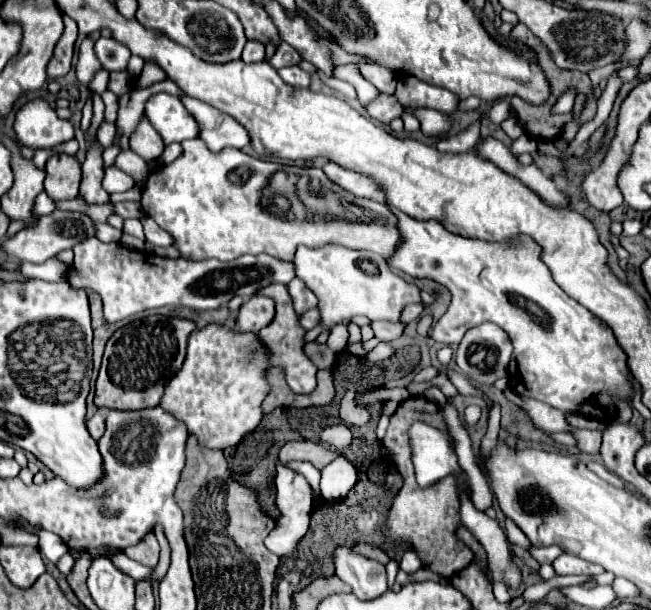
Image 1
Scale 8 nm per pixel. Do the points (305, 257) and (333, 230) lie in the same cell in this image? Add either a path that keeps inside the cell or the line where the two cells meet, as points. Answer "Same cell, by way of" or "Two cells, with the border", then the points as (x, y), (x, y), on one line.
Two cells, with the border (293, 261), (295, 253), (301, 245), (318, 247), (327, 243), (341, 244), (351, 249), (359, 248), (361, 251), (370, 251), (379, 254), (387, 261)

